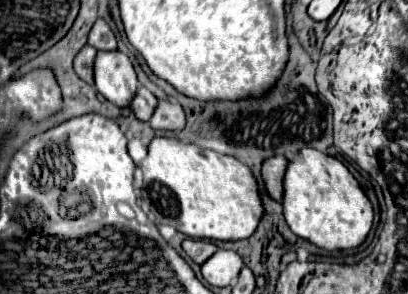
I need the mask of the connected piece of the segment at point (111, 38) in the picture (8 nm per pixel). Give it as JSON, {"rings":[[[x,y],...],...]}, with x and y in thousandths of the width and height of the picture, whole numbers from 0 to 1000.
{"rings":[[[238,61],[223,109],[218,109],[218,150],[238,170],[282,170],[287,163],[287,136],[282,116],[272,109],[272,95],[262,88],[257,68]]]}

